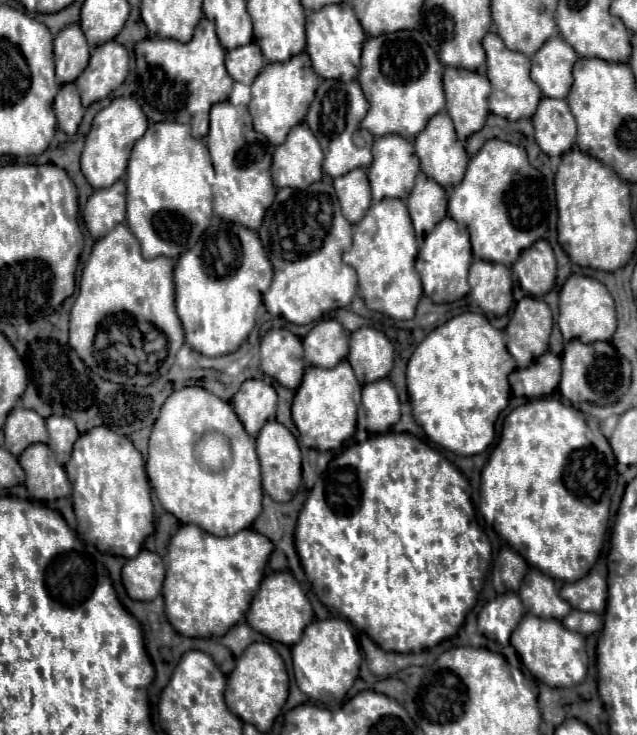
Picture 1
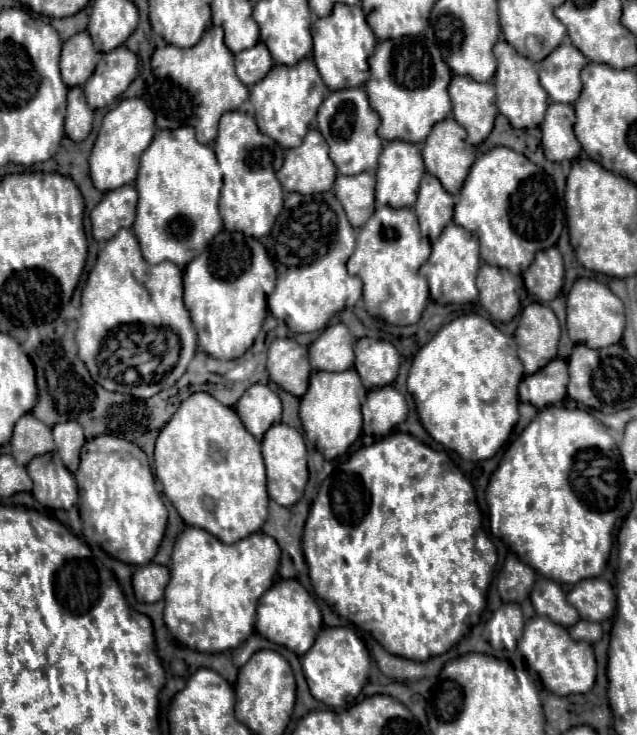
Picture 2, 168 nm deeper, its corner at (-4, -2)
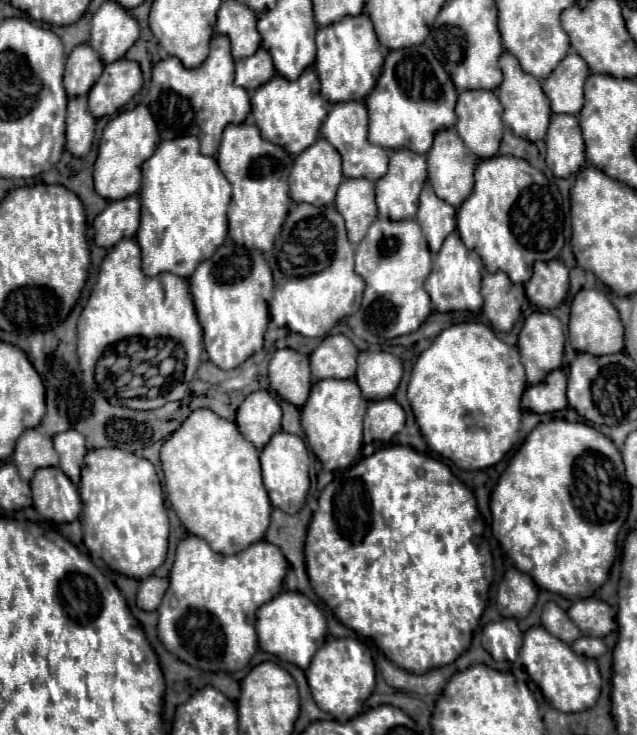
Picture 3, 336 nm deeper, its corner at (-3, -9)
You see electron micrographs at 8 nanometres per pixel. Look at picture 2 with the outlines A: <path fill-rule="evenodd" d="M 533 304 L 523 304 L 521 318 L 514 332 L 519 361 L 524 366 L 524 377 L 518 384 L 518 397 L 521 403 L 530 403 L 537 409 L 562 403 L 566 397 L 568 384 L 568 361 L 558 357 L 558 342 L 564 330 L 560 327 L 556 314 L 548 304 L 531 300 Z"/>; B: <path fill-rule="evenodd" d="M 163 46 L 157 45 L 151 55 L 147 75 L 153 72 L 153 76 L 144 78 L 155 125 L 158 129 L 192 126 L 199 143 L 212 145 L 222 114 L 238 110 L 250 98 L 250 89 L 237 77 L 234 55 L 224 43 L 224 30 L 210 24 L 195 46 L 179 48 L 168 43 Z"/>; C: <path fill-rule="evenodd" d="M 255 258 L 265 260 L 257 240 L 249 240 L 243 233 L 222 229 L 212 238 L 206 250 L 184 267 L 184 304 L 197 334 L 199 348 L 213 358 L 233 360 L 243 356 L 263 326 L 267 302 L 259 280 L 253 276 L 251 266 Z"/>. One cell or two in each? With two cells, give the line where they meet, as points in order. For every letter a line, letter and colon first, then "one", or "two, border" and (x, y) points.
A: two, border (557, 357), (553, 357), (533, 373), (524, 375)
B: one
C: one

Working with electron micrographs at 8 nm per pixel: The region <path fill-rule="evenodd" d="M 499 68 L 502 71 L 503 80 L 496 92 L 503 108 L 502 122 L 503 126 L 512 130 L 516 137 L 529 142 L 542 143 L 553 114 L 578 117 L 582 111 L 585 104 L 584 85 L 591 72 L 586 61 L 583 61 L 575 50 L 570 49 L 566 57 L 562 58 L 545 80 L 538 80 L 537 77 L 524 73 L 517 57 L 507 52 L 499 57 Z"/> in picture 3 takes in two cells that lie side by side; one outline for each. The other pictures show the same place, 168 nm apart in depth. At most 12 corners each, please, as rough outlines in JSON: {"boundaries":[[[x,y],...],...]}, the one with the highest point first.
{"boundaries":[[[570,49],[541,80],[553,114],[579,116],[591,72]],[[499,57],[503,126],[544,142],[553,112],[541,80]]]}

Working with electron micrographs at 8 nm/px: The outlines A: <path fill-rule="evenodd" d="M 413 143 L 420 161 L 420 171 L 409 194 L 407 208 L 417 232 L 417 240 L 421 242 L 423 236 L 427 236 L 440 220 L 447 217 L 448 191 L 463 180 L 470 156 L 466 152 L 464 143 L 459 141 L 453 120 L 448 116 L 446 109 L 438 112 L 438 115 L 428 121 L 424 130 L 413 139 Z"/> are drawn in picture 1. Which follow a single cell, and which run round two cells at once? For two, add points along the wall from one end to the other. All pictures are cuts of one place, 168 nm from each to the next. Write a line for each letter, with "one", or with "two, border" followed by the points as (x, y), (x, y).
A: two, border (420, 171), (434, 179), (447, 191)

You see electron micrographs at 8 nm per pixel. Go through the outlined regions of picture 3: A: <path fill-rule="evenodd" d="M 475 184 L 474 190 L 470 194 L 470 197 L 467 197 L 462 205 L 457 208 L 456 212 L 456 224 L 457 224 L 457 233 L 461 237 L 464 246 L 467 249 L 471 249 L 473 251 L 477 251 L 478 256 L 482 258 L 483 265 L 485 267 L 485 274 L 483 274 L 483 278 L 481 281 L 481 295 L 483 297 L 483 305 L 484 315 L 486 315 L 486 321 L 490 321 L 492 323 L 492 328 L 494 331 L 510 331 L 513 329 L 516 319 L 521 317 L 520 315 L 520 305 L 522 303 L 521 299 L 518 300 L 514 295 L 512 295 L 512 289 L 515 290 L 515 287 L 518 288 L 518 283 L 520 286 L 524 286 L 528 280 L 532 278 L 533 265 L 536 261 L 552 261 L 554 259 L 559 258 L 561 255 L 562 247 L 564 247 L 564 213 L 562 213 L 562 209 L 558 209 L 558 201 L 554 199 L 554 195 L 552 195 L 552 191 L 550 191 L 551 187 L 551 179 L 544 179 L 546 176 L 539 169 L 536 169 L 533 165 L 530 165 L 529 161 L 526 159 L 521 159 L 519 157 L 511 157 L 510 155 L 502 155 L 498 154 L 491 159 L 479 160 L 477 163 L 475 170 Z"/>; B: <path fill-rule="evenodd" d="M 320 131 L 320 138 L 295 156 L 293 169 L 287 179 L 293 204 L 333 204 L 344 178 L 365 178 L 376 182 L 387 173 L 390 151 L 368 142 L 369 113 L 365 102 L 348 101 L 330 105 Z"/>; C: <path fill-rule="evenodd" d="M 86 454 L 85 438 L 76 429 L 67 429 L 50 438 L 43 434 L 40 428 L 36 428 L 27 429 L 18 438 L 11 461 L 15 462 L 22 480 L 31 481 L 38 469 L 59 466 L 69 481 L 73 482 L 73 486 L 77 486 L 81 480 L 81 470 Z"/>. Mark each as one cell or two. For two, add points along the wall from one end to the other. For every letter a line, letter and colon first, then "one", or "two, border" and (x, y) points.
A: two, border (486, 273), (502, 271), (514, 287)
B: two, border (320, 137), (324, 137), (340, 154), (342, 175), (344, 177)
C: two, border (53, 438), (52, 444), (59, 465)

